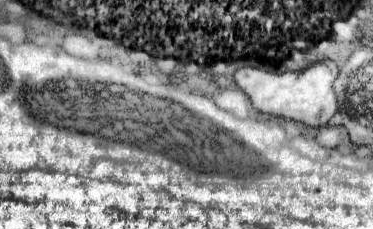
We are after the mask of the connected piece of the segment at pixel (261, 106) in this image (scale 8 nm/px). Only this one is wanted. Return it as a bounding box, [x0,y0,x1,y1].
[242,61,338,127]

